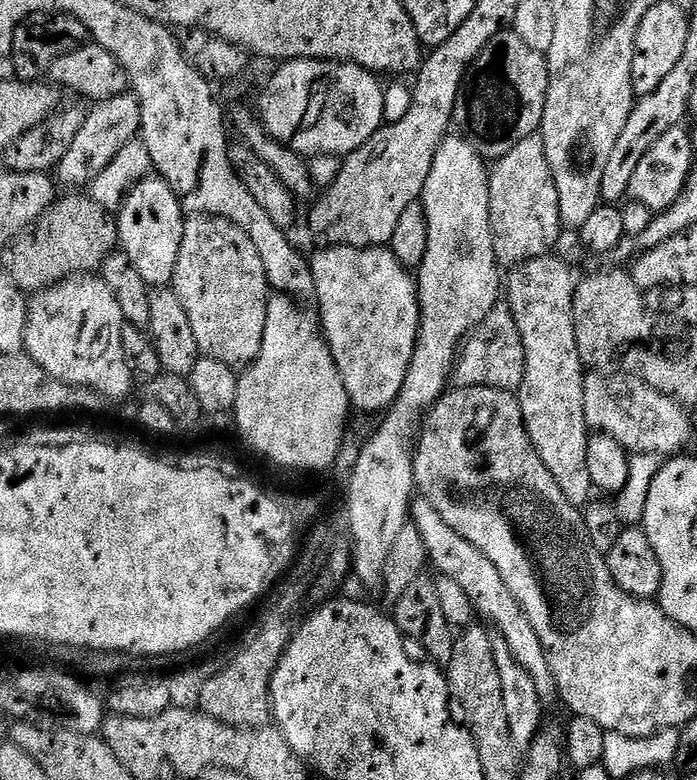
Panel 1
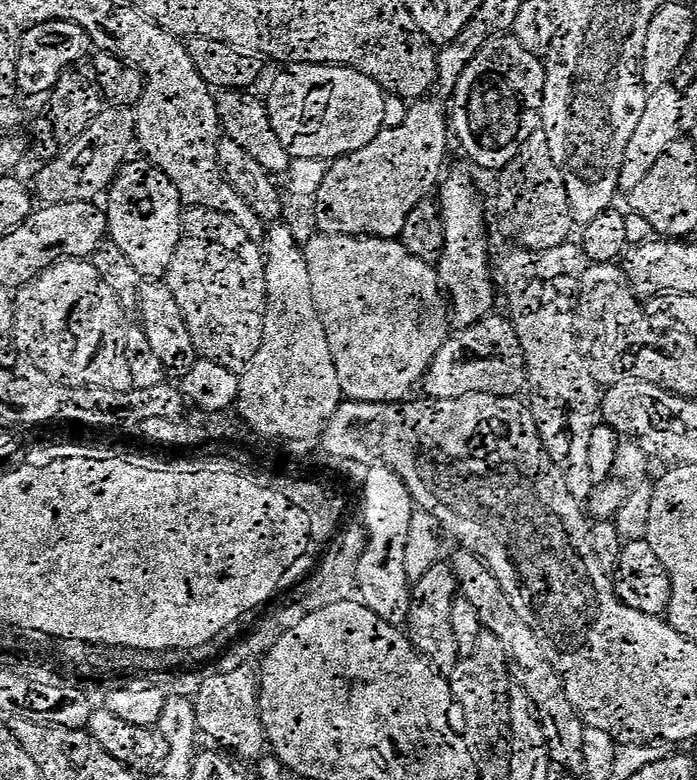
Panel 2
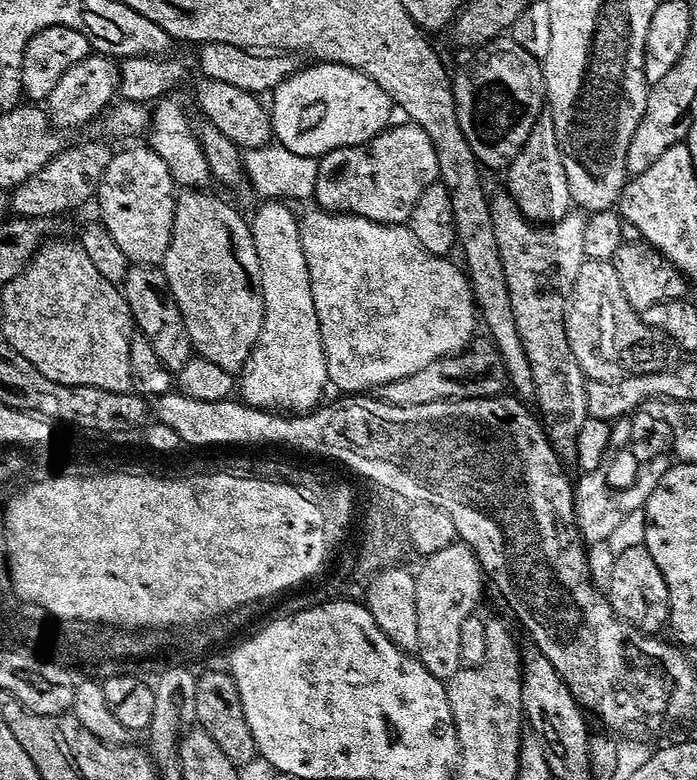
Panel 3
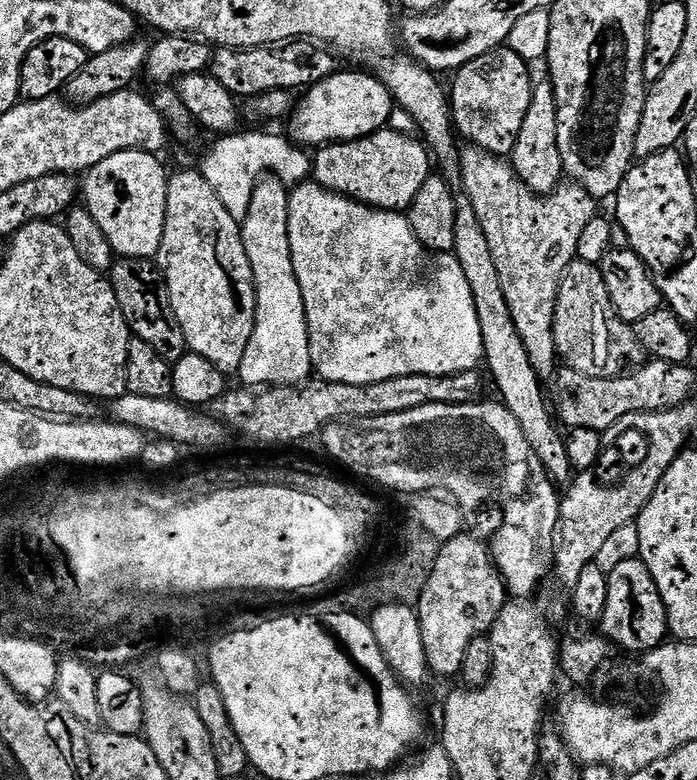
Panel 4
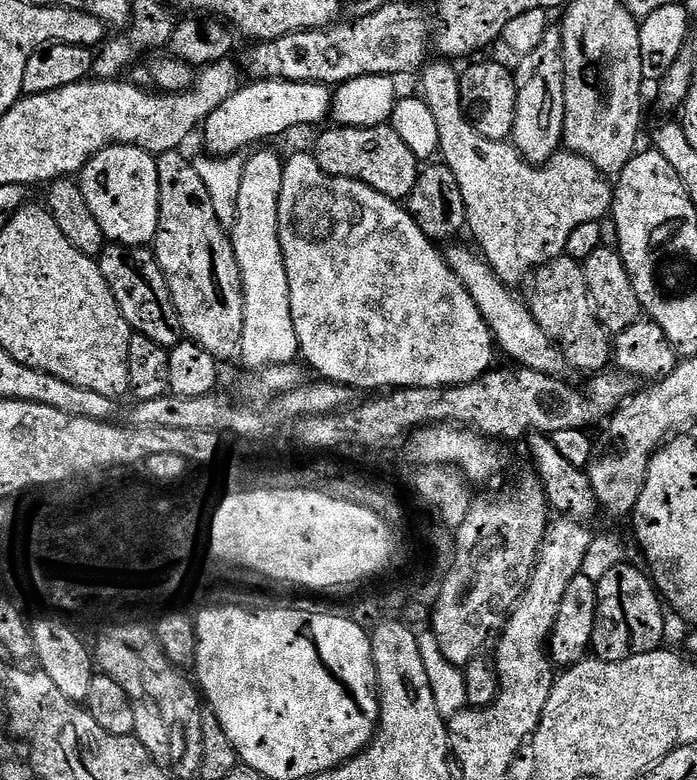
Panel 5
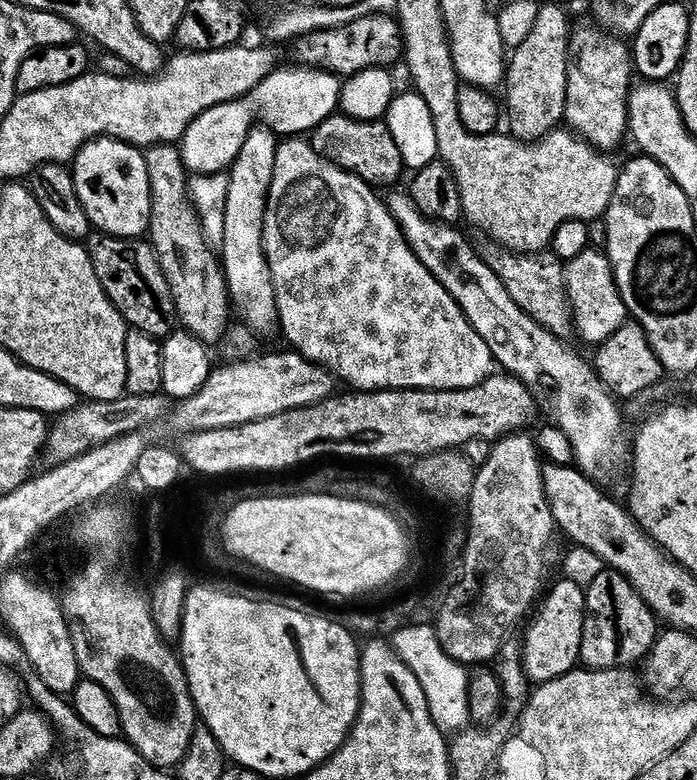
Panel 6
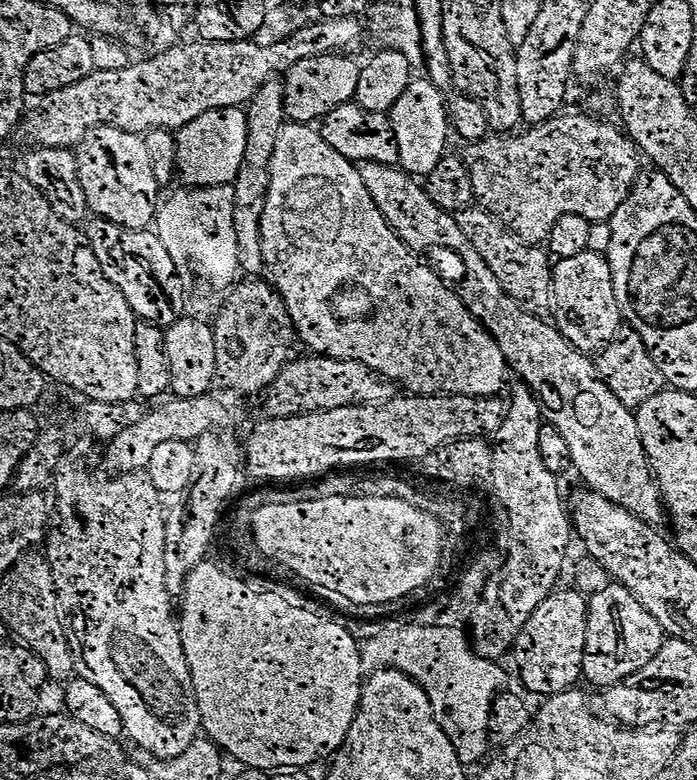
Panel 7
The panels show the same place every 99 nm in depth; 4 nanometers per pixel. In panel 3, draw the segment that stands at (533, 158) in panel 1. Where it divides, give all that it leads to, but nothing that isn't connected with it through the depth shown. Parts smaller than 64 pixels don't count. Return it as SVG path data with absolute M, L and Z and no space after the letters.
M551 115L541 116L534 126L526 146L512 160L506 170L508 176L507 195L520 207L520 212L536 226L551 226L573 211L572 191L566 178L566 166L562 166L562 150L558 146L558 134L554 130Z

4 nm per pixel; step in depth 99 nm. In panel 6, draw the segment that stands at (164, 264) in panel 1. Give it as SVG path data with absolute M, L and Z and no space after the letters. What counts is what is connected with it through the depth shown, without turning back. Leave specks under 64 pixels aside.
M110 136L91 140L76 156L72 177L89 221L95 227L97 224L101 233L134 240L151 229L152 175L146 166L146 155L139 147Z

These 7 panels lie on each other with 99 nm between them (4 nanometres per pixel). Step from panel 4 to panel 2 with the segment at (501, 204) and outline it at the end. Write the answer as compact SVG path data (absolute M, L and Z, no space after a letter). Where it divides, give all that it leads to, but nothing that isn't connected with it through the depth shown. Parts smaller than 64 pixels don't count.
M569 242L554 250L529 252L515 250L500 264L498 276L504 279L502 296L508 299L507 315L518 334L518 342L522 342L524 366L528 369L527 395L532 395L530 407L532 416L538 426L538 434L542 438L545 450L550 454L554 466L562 470L562 478L570 494L581 502L588 502L596 487L590 474L590 434L601 419L600 402L601 385L596 383L594 374L590 374L590 366L584 355L582 341L578 335L578 297L580 295L580 279L589 261L579 243Z

